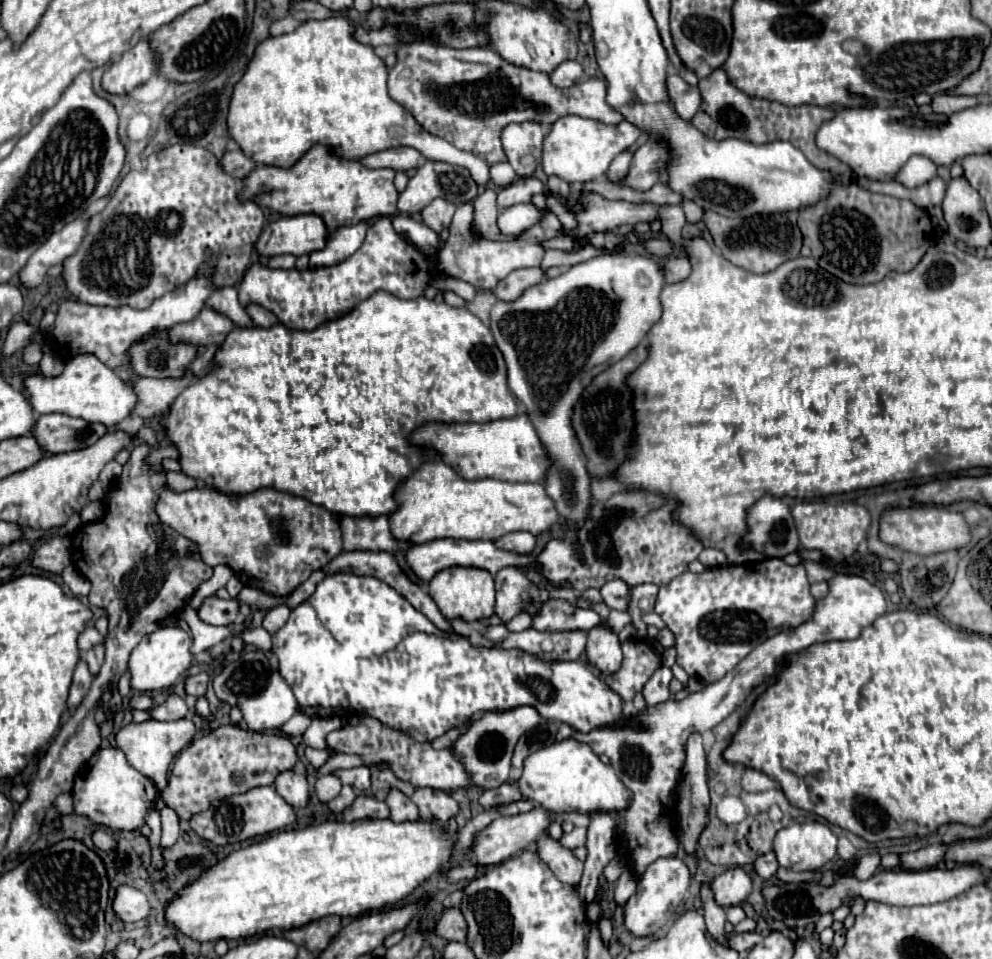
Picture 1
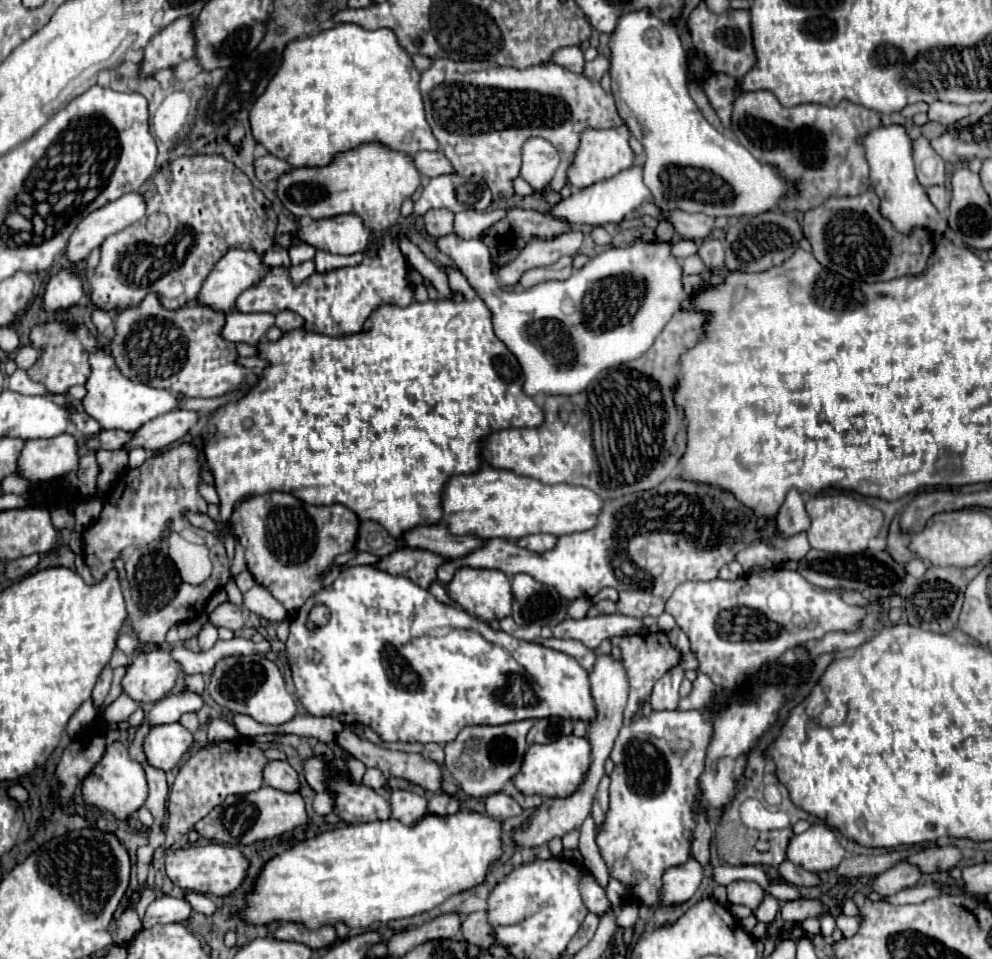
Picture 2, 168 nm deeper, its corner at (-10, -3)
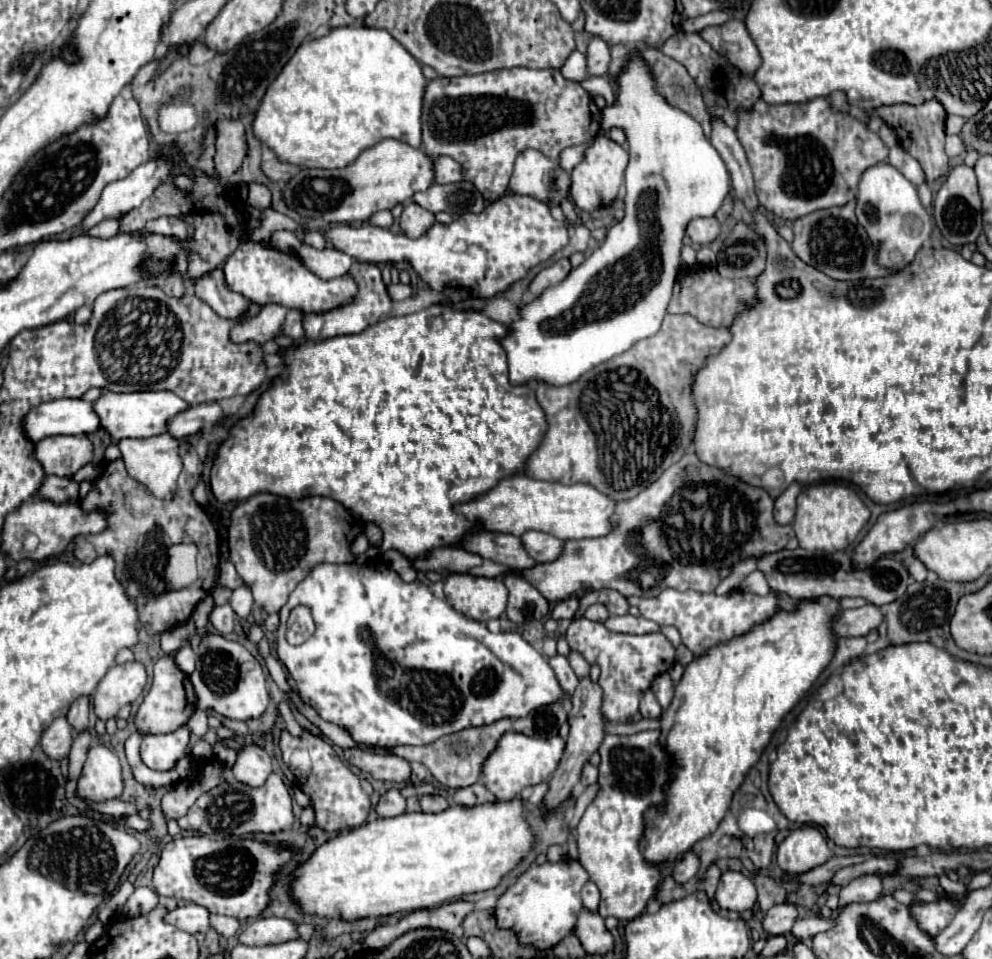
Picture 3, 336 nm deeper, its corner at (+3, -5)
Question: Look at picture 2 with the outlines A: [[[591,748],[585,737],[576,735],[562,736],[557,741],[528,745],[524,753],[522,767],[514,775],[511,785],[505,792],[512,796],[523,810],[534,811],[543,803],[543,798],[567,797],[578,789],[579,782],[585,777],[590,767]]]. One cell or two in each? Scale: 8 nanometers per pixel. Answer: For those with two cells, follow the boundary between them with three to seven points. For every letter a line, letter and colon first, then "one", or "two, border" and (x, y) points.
A: two, border (511, 785), (524, 794), (538, 794), (542, 798)

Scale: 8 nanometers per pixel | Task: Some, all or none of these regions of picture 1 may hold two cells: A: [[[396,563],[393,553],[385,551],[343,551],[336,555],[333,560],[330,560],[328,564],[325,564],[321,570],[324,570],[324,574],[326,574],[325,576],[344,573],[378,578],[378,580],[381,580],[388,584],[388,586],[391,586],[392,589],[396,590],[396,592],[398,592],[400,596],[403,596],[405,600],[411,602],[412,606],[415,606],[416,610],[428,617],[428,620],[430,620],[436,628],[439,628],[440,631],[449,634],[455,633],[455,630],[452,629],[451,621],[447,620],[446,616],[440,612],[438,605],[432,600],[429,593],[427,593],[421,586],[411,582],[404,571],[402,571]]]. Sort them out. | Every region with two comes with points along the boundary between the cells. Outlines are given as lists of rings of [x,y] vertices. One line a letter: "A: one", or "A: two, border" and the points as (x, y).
A: one

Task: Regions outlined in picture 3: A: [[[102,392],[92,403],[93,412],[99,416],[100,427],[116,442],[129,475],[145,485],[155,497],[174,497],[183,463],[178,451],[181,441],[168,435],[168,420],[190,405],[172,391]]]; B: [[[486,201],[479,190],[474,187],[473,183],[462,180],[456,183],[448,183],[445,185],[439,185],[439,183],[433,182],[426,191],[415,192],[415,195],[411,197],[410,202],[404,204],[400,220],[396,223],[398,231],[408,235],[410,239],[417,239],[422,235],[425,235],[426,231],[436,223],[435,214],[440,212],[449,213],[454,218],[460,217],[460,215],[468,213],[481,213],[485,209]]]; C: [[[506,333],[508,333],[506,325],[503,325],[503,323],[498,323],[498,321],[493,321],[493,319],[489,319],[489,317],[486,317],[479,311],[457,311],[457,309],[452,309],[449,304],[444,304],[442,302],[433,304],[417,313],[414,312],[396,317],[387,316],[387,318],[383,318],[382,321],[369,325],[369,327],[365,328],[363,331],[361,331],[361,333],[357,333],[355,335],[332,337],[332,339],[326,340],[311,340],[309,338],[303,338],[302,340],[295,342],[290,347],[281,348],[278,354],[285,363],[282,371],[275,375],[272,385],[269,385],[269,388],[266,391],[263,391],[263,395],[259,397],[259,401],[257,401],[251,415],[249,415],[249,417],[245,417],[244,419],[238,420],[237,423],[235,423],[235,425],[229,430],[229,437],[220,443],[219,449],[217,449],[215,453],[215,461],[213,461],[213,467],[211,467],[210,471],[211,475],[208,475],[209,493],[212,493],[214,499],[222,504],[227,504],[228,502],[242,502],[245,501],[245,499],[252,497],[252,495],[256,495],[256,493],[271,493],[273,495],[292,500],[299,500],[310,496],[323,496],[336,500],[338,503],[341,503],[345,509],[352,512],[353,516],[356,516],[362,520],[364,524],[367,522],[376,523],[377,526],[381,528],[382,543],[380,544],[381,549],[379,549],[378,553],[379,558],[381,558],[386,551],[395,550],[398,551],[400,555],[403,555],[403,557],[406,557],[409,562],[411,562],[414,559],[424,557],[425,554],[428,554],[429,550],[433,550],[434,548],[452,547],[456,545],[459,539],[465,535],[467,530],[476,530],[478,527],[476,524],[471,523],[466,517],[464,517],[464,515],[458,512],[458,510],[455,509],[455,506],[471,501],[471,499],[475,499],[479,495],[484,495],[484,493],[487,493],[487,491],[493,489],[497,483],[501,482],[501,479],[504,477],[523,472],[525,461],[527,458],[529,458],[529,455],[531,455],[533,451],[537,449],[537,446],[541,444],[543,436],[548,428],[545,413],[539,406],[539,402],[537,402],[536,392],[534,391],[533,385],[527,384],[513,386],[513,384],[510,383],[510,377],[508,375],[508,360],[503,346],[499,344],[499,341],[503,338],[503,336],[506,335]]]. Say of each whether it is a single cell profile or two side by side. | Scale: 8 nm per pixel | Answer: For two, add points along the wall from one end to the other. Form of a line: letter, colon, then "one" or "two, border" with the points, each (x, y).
A: two, border (166, 432), (143, 437), (125, 437), (116, 442)
B: two, border (410, 202), (416, 202), (434, 214)
C: one

